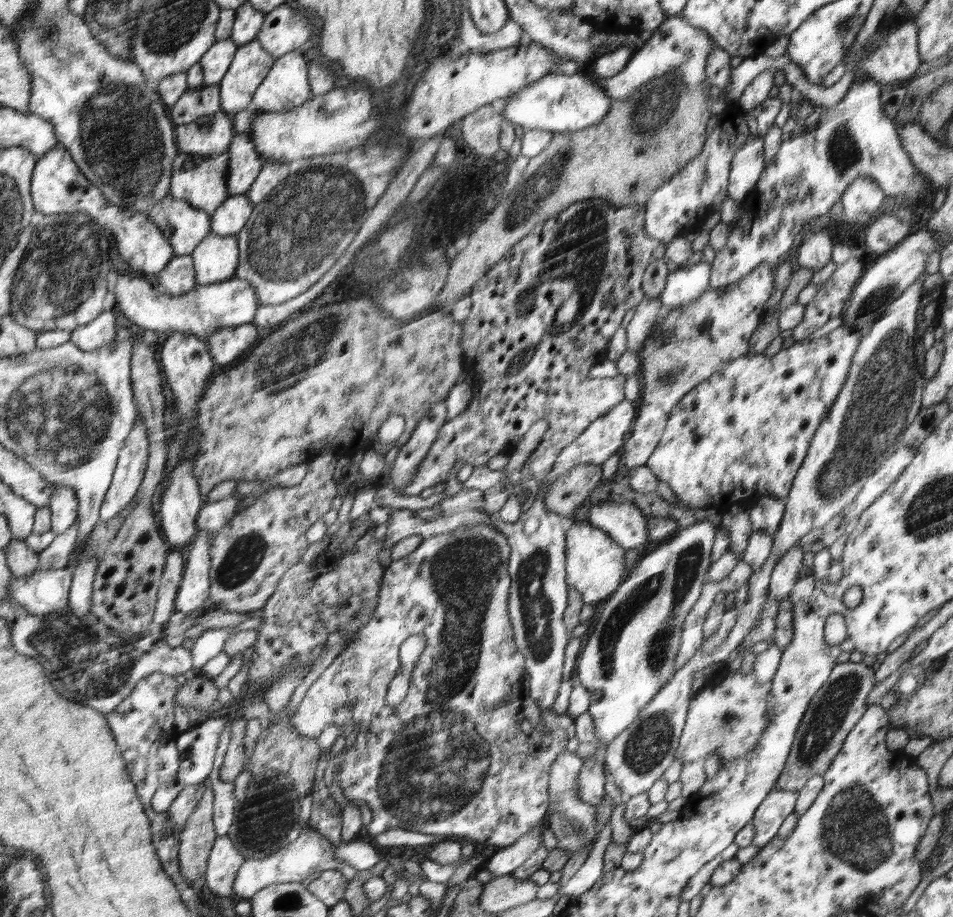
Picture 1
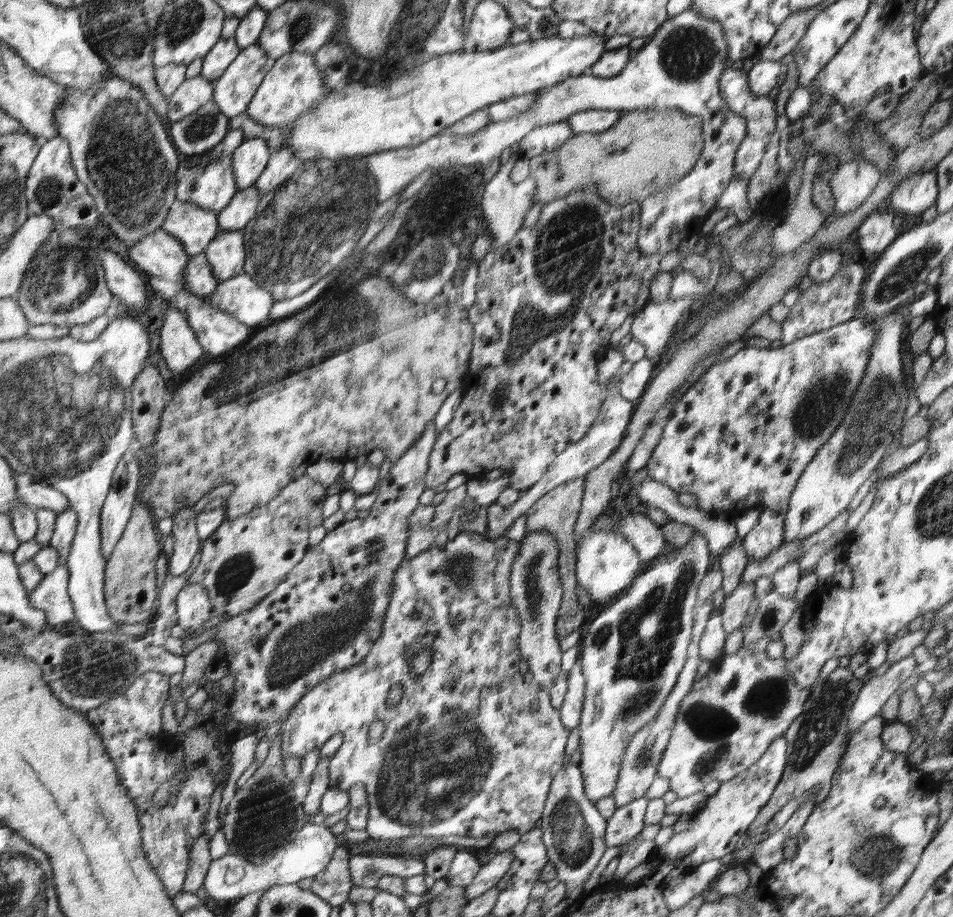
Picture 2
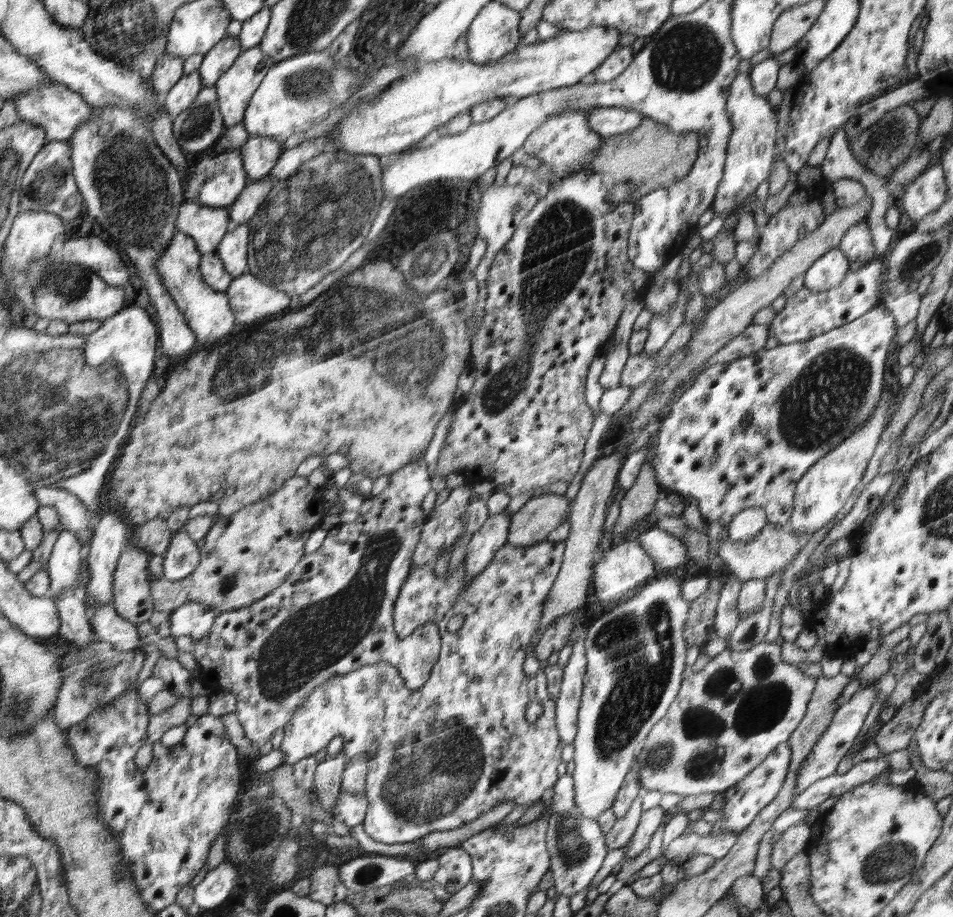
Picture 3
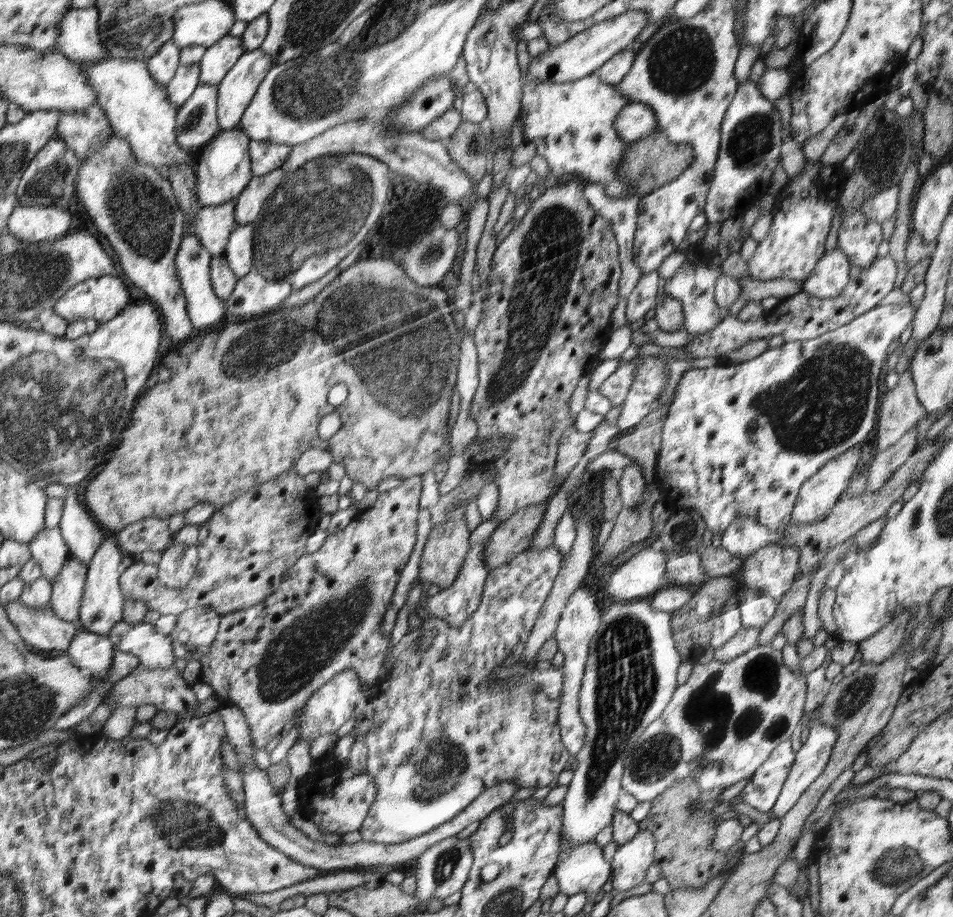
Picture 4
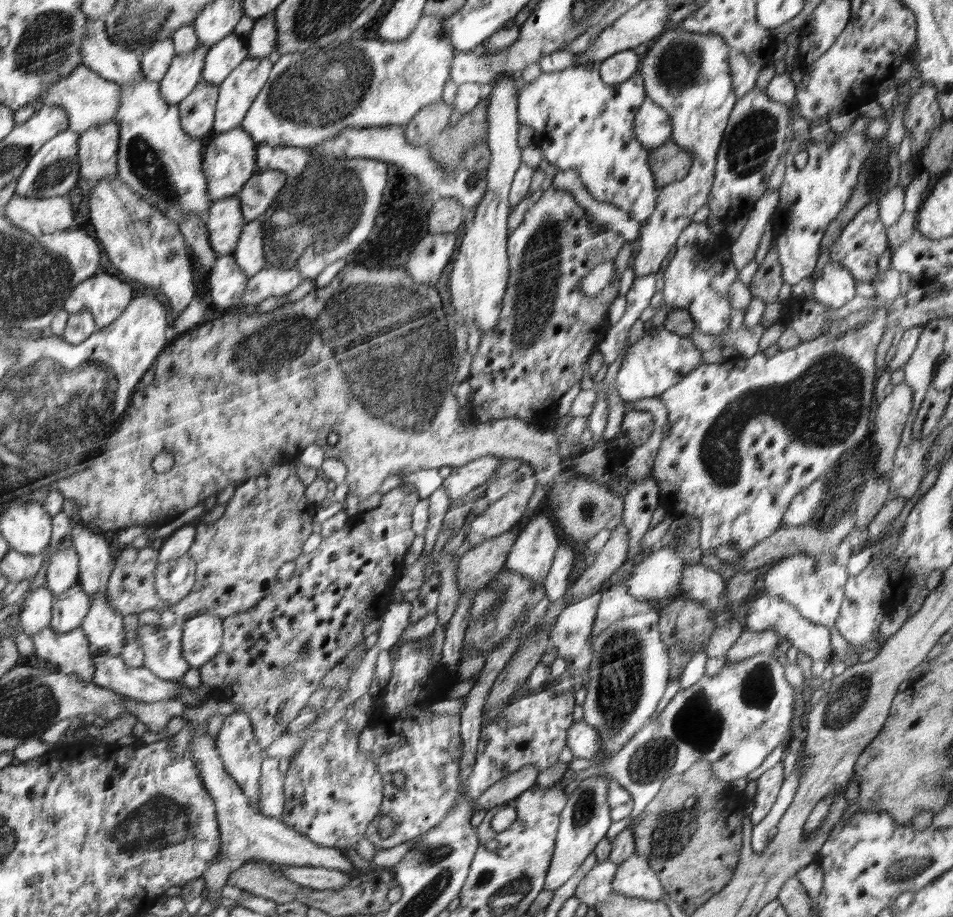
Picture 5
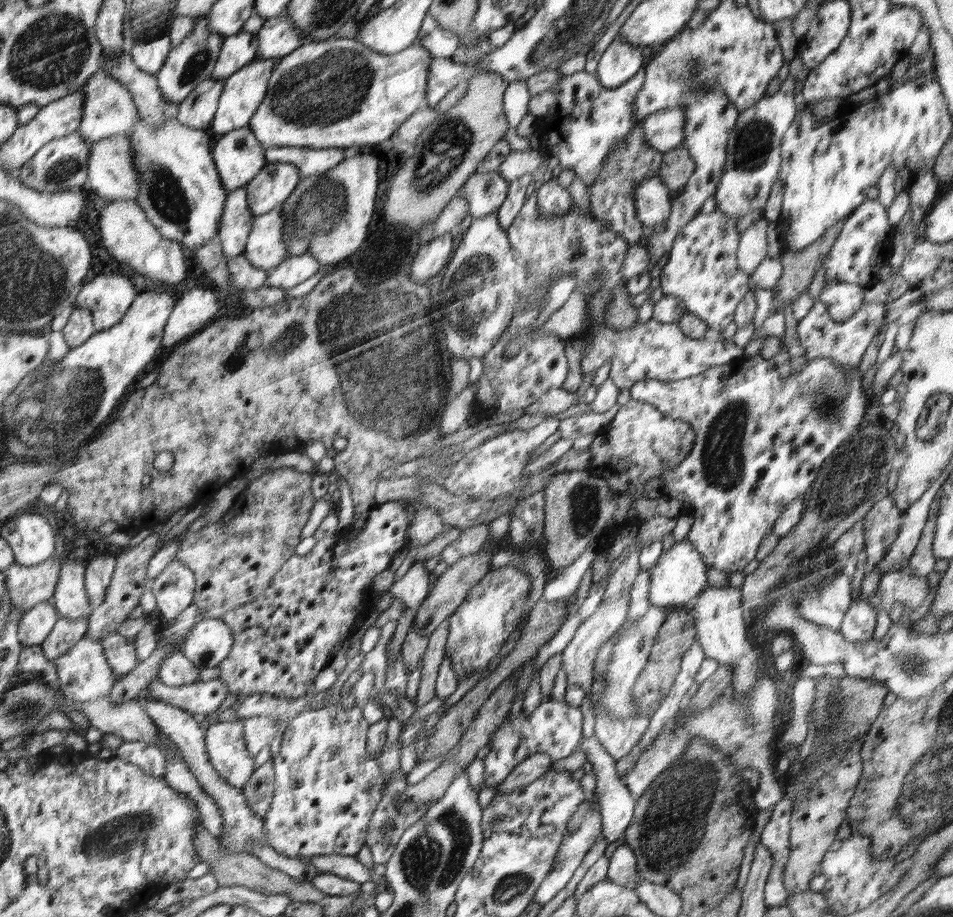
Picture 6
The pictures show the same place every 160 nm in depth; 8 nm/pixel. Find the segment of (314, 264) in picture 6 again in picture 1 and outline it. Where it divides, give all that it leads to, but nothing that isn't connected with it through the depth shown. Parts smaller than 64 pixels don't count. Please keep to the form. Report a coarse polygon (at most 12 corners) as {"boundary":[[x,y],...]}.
{"boundary":[[118,273],[116,309],[155,332],[206,340],[254,322],[244,279],[170,295]]}

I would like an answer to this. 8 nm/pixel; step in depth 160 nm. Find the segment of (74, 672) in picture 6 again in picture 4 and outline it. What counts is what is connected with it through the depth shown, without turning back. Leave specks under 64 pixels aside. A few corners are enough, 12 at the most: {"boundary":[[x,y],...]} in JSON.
{"boundary":[[7,606],[11,622],[37,650],[68,650],[76,622],[48,608]]}

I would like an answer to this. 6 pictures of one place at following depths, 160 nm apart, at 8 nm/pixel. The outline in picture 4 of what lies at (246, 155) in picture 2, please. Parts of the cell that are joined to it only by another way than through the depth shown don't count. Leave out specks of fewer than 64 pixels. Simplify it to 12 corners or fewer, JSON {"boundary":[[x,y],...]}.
{"boundary":[[251,140],[254,176],[271,173],[291,157],[292,147]]}

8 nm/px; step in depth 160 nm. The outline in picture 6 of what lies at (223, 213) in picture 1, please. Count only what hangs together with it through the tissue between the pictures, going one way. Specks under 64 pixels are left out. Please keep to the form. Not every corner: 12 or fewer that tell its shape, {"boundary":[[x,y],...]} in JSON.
{"boundary":[[286,162],[267,163],[245,185],[252,214],[270,213],[301,182]]}

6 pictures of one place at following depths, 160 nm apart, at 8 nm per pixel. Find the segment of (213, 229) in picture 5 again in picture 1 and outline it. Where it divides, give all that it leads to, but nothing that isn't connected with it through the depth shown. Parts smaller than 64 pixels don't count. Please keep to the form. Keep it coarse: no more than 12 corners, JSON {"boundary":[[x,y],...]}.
{"boundary":[[167,194],[149,213],[176,255],[212,233],[207,211]]}

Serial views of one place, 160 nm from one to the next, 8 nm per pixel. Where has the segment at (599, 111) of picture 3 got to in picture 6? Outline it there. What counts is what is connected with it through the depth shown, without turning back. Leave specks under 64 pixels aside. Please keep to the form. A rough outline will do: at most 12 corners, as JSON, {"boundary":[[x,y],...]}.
{"boundary":[[682,109],[657,112],[640,122],[645,139],[664,153],[685,141]]}

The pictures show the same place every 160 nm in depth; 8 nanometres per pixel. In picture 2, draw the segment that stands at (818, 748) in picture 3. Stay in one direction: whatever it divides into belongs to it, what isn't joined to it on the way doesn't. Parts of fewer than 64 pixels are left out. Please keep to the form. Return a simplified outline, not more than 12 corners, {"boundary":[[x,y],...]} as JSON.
{"boundary":[[914,655],[863,683],[847,718],[850,738],[881,714],[886,700],[917,669]]}

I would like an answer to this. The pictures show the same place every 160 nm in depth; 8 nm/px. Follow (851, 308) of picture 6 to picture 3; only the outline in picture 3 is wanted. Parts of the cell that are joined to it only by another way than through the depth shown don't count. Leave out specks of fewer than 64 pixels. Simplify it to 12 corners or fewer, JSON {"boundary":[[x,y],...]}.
{"boundary":[[833,248],[803,274],[812,293],[840,285],[852,267],[844,252]]}

